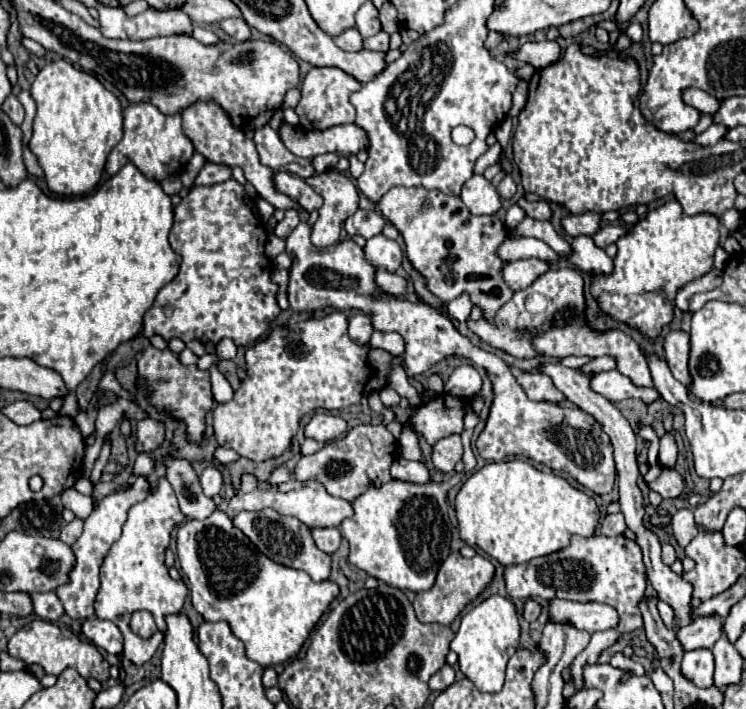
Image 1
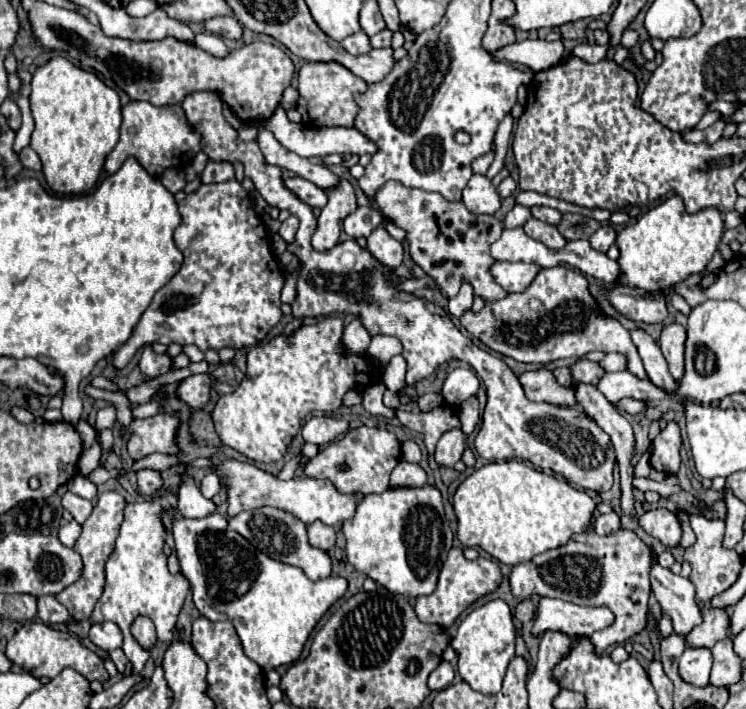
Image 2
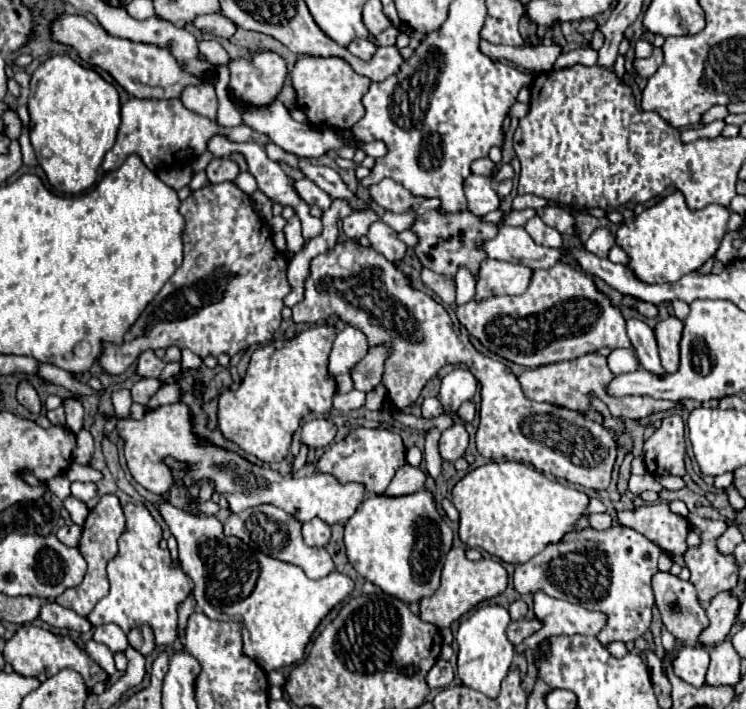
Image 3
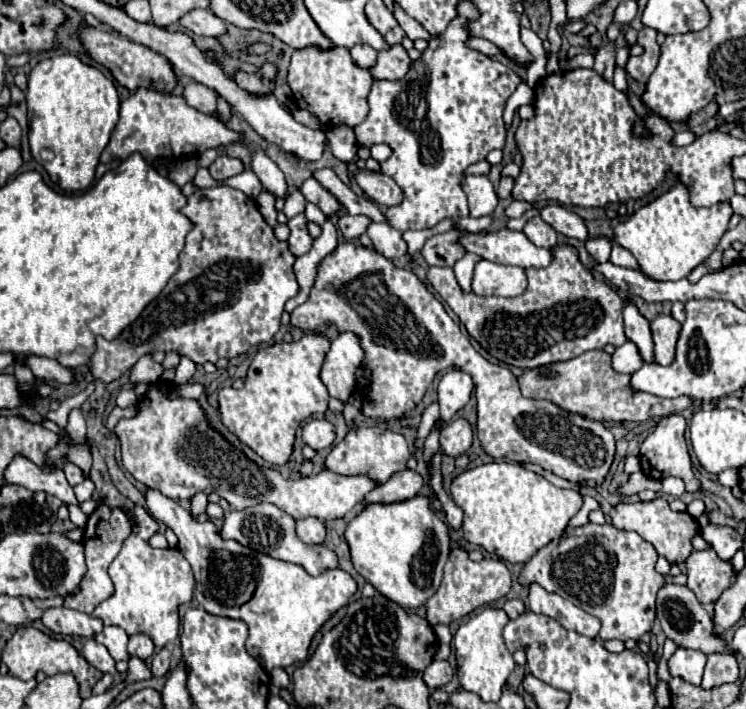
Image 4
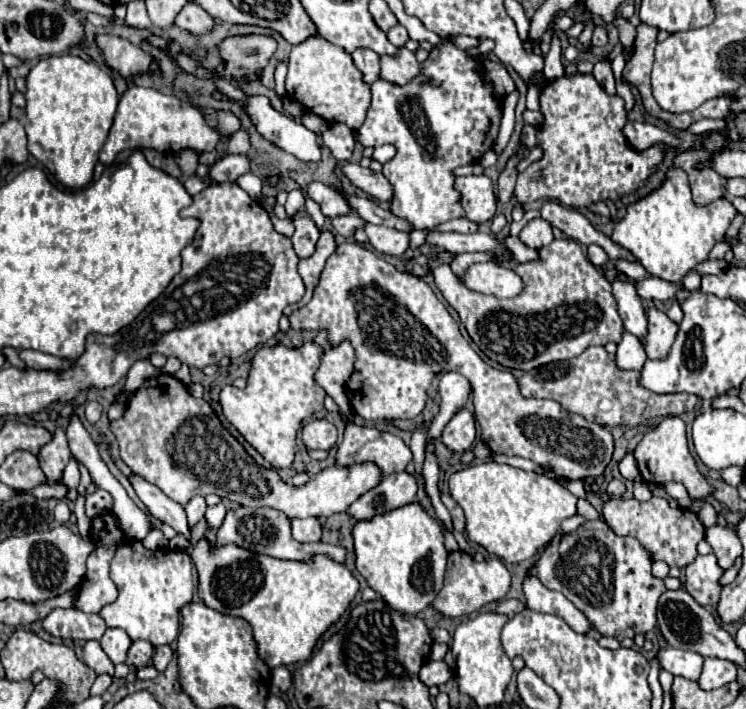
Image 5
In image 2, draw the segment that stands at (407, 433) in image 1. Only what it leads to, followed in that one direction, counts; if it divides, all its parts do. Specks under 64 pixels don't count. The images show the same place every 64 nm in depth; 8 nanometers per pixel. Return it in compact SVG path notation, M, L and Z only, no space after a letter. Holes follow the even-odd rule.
M412 440L404 442L404 444L402 444L402 458L404 458L404 460L408 460L408 462L418 464L418 462L420 462L420 458L422 458L418 444L416 444L416 442L412 442Z

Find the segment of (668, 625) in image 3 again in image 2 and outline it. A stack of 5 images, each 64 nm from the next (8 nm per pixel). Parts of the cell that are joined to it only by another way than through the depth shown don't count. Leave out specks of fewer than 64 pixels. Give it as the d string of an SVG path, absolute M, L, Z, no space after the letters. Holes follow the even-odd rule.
M654 564L650 572L650 580L652 592L662 612L672 620L674 632L682 638L688 636L688 632L692 632L692 628L702 620L702 610L696 604L694 584L658 564Z

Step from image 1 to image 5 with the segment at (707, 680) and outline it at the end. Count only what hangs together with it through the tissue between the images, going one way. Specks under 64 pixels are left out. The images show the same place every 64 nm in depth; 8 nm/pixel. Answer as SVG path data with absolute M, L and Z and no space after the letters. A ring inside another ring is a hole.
M672 646L662 648L656 658L658 658L660 668L668 670L674 676L684 676L688 680L698 680L700 672L702 672L702 662L704 662L704 658L700 654L678 650Z

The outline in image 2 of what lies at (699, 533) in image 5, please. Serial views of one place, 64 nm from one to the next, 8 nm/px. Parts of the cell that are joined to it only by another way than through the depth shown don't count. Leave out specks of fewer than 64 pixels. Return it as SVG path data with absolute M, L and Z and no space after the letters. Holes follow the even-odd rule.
M668 508L648 510L642 516L638 516L636 520L638 520L640 528L644 528L644 532L648 532L656 540L660 540L666 548L680 546L682 526L680 526L678 516L674 512L670 512Z

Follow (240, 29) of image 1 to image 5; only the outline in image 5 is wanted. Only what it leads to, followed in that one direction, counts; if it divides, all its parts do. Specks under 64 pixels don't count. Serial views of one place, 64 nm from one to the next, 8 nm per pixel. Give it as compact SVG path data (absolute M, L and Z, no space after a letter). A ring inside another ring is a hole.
M188 2L180 14L174 20L174 26L188 30L192 34L204 34L210 32L214 28L214 20L208 12L204 12L204 8L200 8L196 2Z

